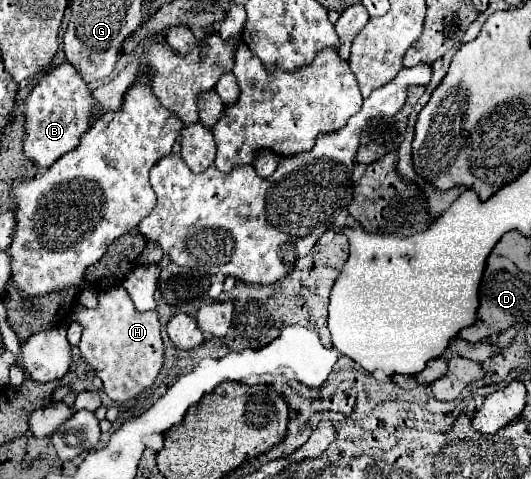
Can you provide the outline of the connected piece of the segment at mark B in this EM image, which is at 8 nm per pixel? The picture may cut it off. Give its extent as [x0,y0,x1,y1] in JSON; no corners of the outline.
[24,62,100,168]

